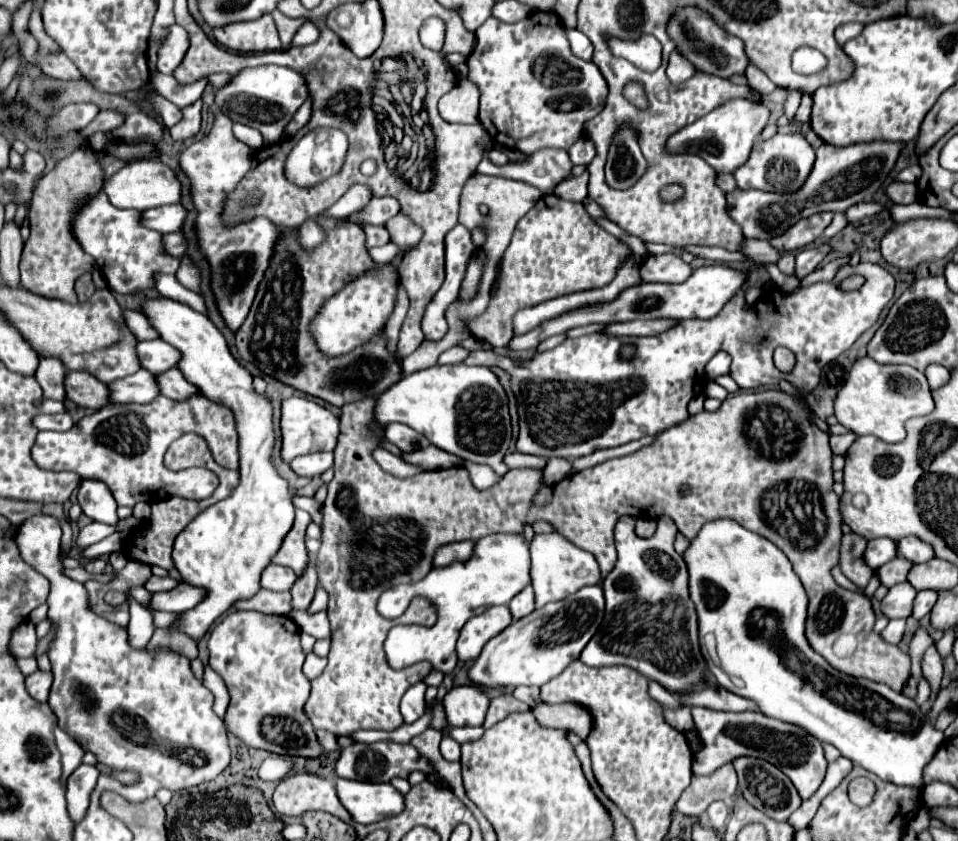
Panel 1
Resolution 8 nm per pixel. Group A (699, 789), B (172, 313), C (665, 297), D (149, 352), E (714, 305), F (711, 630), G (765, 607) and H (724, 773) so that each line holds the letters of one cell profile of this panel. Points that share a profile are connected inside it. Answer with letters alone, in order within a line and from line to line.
A H
B
C E
D
F G

